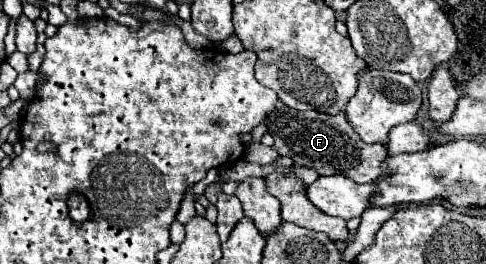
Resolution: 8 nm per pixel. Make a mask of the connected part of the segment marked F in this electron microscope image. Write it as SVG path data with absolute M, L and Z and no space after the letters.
M280 106L268 118L268 132L274 136L274 150L280 156L292 158L298 166L314 168L320 176L342 174L358 184L366 184L378 182L388 174L388 170L382 166L382 162L388 158L386 144L366 144L354 132L354 128L350 128L344 114L328 116L316 110L298 112L288 106Z

